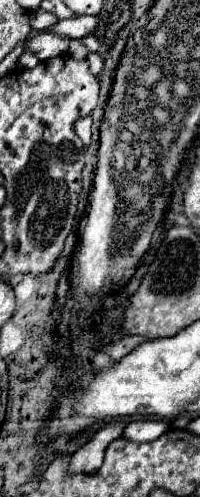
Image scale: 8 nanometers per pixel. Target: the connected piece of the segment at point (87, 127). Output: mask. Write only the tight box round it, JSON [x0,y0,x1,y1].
[75,116,91,146]

